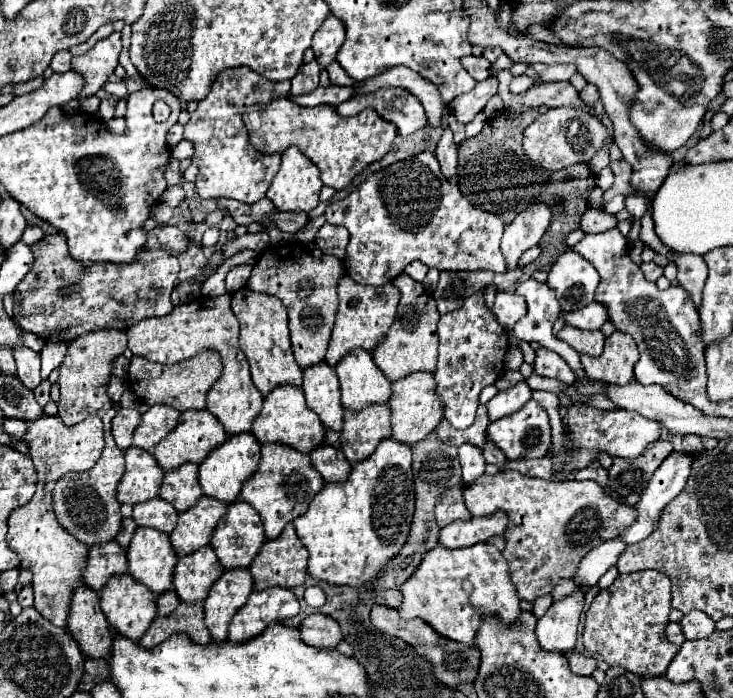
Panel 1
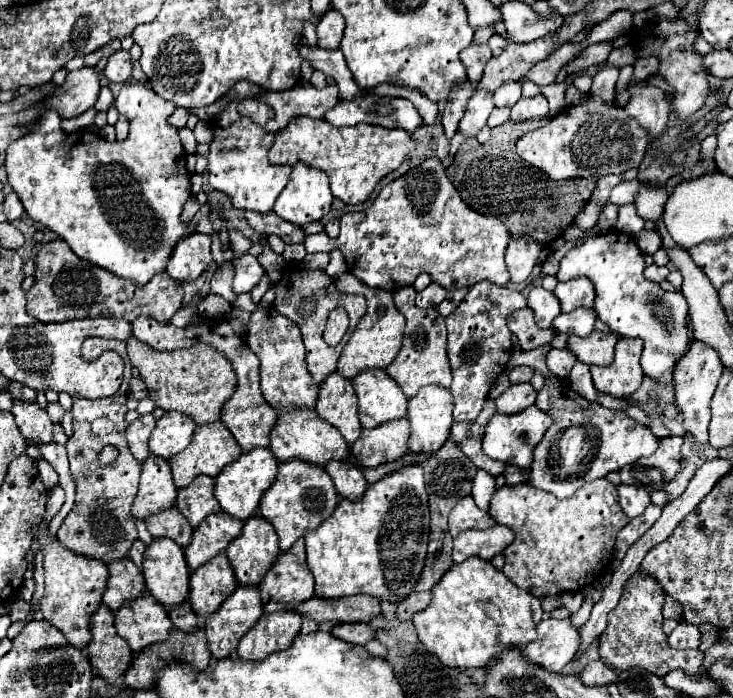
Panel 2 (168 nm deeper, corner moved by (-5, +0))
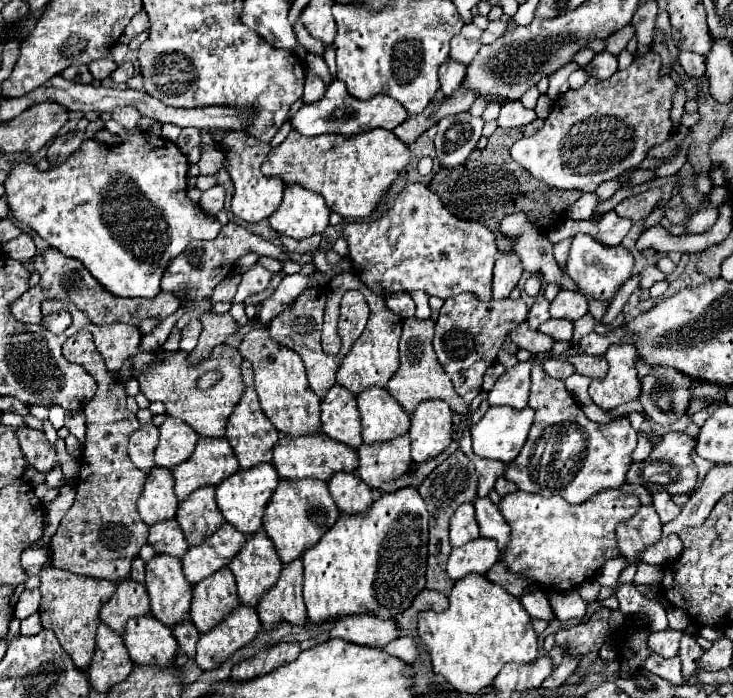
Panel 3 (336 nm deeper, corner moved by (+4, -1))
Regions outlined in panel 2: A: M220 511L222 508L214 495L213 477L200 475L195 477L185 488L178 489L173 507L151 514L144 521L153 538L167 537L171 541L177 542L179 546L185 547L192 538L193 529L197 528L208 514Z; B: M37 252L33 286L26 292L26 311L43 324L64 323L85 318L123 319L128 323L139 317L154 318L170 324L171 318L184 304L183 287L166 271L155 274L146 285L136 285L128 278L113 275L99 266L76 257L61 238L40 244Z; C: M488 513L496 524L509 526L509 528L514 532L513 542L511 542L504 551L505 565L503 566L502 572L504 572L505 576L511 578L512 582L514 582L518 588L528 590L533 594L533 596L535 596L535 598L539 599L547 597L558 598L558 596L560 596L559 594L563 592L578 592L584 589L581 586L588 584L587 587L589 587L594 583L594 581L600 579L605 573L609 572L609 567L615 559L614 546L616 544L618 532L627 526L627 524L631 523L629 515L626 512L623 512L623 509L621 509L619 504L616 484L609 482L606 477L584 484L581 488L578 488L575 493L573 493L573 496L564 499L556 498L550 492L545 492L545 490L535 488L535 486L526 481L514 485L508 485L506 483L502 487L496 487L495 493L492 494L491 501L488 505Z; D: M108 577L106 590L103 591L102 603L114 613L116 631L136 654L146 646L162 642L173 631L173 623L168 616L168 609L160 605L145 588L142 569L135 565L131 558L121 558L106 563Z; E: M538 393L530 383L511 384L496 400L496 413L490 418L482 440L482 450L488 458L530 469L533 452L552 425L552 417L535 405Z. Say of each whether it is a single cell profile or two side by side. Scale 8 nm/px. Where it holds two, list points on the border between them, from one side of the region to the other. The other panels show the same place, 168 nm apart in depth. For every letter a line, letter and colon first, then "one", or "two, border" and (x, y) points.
A: two, border (175, 505), (184, 517), (194, 528)
B: one
C: one
D: two, border (145, 591), (127, 599), (113, 612)
E: two, border (534, 404), (532, 403), (514, 413), (496, 413)

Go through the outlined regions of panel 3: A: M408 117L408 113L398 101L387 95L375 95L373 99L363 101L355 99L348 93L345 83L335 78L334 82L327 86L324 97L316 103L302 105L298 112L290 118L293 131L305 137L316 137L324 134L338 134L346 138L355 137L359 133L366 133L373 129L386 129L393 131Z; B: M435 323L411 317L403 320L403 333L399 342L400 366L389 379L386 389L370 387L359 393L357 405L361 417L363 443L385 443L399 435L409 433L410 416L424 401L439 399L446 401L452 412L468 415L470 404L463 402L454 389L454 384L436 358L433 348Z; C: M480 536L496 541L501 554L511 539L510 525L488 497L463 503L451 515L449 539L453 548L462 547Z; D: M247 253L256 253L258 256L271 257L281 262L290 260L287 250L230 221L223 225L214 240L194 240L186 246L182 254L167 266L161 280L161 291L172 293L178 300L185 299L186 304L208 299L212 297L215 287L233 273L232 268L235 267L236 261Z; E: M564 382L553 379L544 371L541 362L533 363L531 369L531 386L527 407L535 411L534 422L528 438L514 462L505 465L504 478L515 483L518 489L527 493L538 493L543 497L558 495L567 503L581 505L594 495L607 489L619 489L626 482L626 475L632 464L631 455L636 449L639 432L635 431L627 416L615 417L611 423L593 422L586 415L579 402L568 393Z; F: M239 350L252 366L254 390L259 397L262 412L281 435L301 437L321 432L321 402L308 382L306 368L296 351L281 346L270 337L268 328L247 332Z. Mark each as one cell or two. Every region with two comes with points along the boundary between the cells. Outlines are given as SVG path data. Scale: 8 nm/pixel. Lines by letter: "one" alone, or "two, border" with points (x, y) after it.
A: one
B: two, border (387, 389), (387, 392), (409, 416)
C: two, border (473, 502), (474, 518), (478, 523), (480, 535)
D: one
E: one
F: one

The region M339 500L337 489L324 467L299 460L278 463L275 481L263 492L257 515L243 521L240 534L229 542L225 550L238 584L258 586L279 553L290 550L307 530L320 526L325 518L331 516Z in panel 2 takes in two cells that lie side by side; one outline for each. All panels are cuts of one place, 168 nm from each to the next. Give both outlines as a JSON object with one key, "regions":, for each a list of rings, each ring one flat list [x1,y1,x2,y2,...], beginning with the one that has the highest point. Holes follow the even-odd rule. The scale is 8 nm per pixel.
{"regions":[[[287,460,278,463,275,481,263,492,257,514,273,525,280,549,285,552,291,549,298,538,304,537,307,530,317,528,325,518,331,516,339,500,337,489,324,467,299,460]],[[257,514,243,521,243,529,229,542,225,555,238,584,258,586,281,552,273,525]]]}

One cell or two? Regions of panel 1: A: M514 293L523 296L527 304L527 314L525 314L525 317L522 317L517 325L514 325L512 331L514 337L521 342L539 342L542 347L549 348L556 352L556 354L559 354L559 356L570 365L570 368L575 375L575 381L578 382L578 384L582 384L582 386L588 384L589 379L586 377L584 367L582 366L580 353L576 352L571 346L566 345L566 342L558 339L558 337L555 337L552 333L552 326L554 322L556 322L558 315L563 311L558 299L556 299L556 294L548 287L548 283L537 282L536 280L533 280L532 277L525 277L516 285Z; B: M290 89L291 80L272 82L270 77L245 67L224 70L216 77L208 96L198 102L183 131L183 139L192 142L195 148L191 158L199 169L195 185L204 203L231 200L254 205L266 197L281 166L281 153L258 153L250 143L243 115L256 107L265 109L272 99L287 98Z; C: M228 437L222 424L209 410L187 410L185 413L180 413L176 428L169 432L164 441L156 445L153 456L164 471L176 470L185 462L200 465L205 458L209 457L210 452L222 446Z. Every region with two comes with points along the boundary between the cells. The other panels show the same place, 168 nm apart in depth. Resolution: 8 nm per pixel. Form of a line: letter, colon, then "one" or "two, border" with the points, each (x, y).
A: one
B: one
C: one

